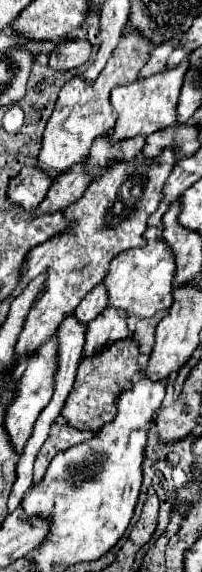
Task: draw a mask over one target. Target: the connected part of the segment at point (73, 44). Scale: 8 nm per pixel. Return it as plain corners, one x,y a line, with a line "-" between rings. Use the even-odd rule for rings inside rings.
75,39
75,41
59,43
57,49
53,49
53,53
49,55
49,65
51,69
67,71
81,67
83,63
87,63
89,57
91,57
91,43
83,39

